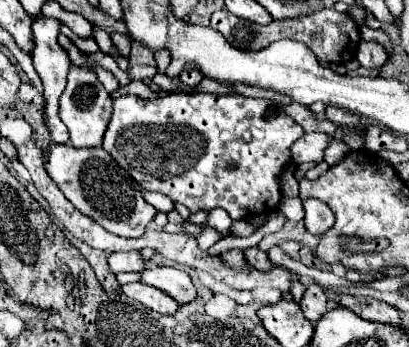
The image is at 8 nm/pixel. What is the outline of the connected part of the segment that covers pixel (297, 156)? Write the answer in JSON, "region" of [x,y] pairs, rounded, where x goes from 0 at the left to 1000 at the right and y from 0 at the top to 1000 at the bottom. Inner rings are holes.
{"region":[[[780,380],[746,386],[716,415],[711,455],[721,473],[790,467],[790,432],[800,415],[804,415],[804,392],[795,392],[795,386],[780,386]]]}

